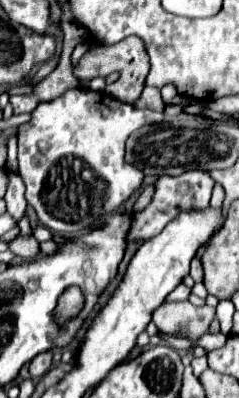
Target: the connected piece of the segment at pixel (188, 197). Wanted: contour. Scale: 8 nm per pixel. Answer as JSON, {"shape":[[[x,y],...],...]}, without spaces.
{"shape":[[[187,170],[185,174],[179,174],[179,176],[161,176],[157,180],[157,188],[155,188],[155,194],[153,194],[153,200],[151,204],[141,210],[139,214],[135,214],[133,218],[133,226],[131,226],[131,232],[127,236],[129,242],[133,240],[147,240],[147,238],[153,238],[157,236],[167,222],[171,222],[181,210],[191,210],[191,208],[207,208],[209,206],[209,200],[211,200],[211,190],[213,190],[213,184],[215,180],[209,176],[209,172],[205,170]]]}

